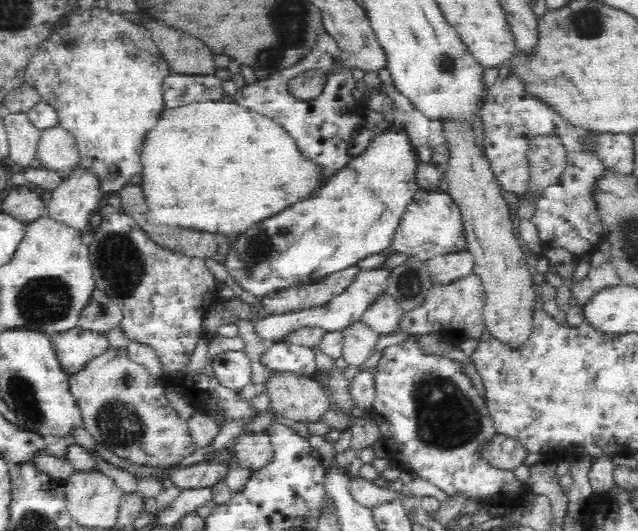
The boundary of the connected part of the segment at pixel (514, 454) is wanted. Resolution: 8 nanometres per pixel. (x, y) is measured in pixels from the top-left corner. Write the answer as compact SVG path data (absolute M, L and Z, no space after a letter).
M497 434L492 441L484 447L484 456L489 462L501 470L513 470L525 463L528 451L522 443L508 438L506 435Z

